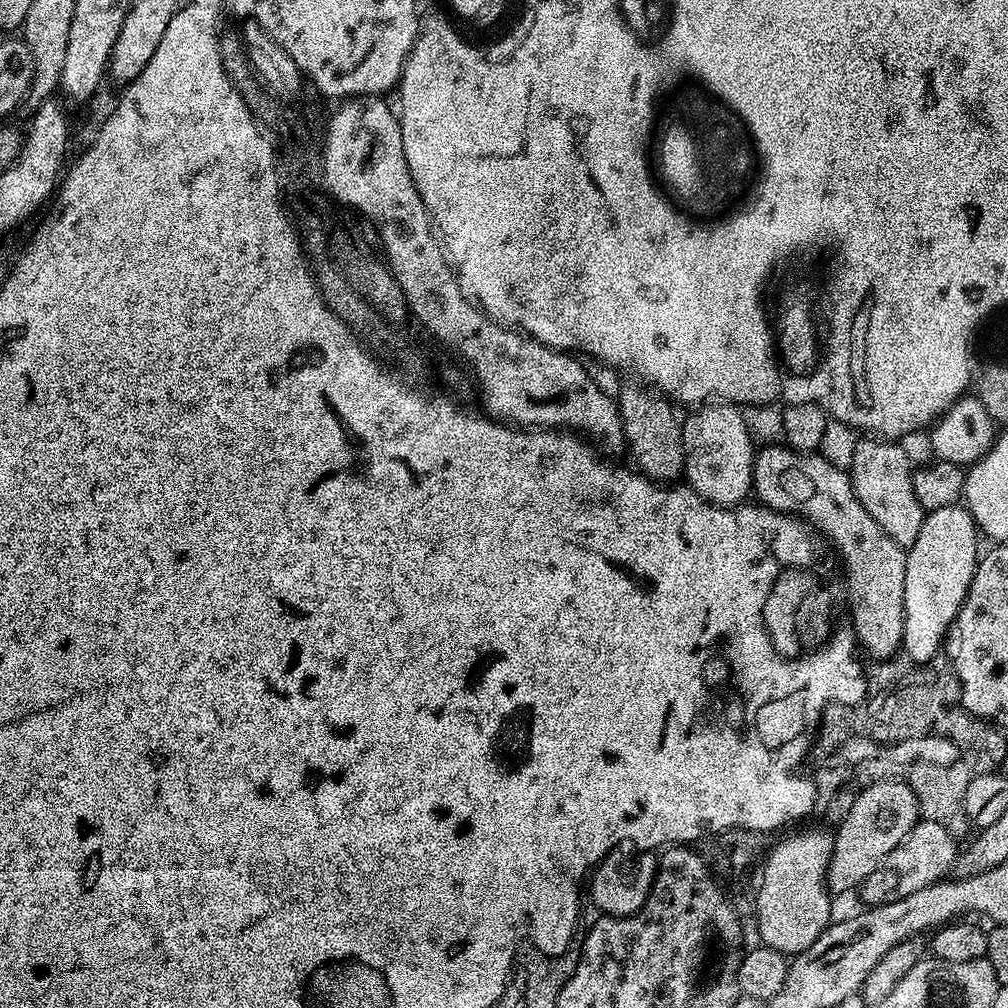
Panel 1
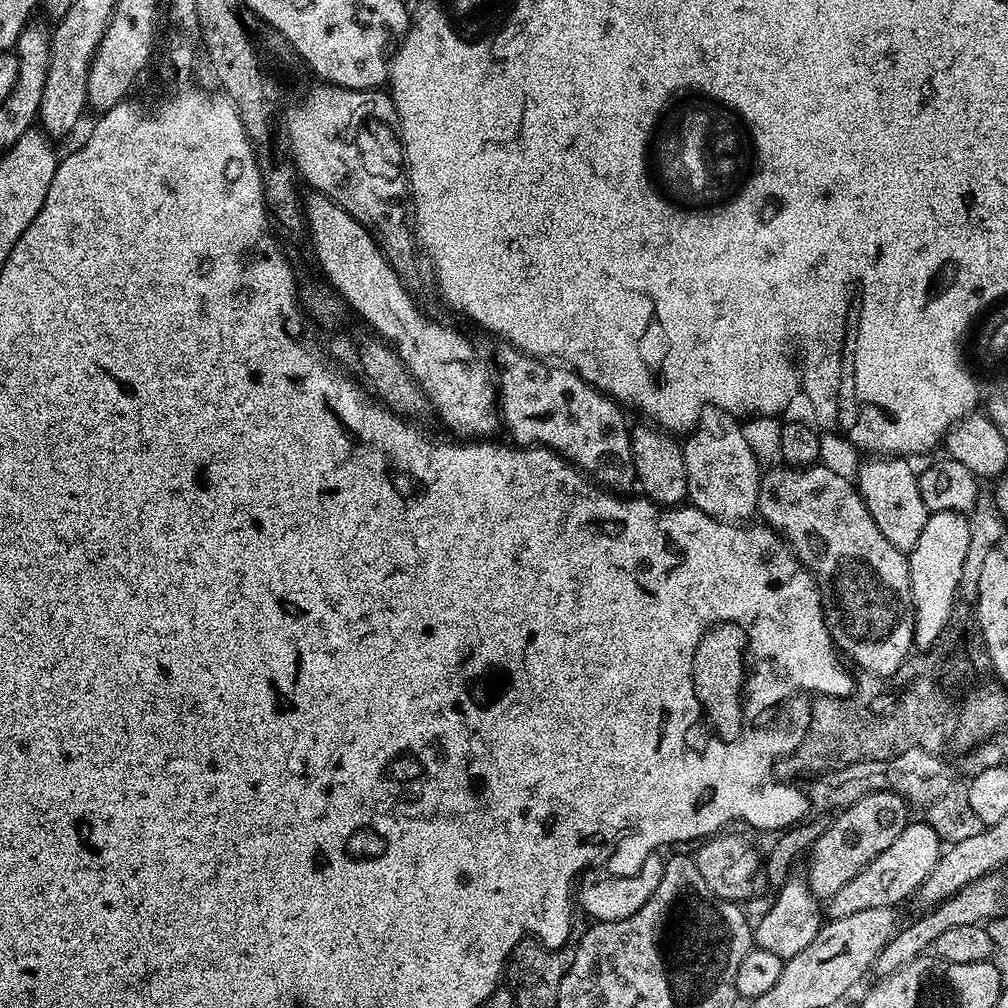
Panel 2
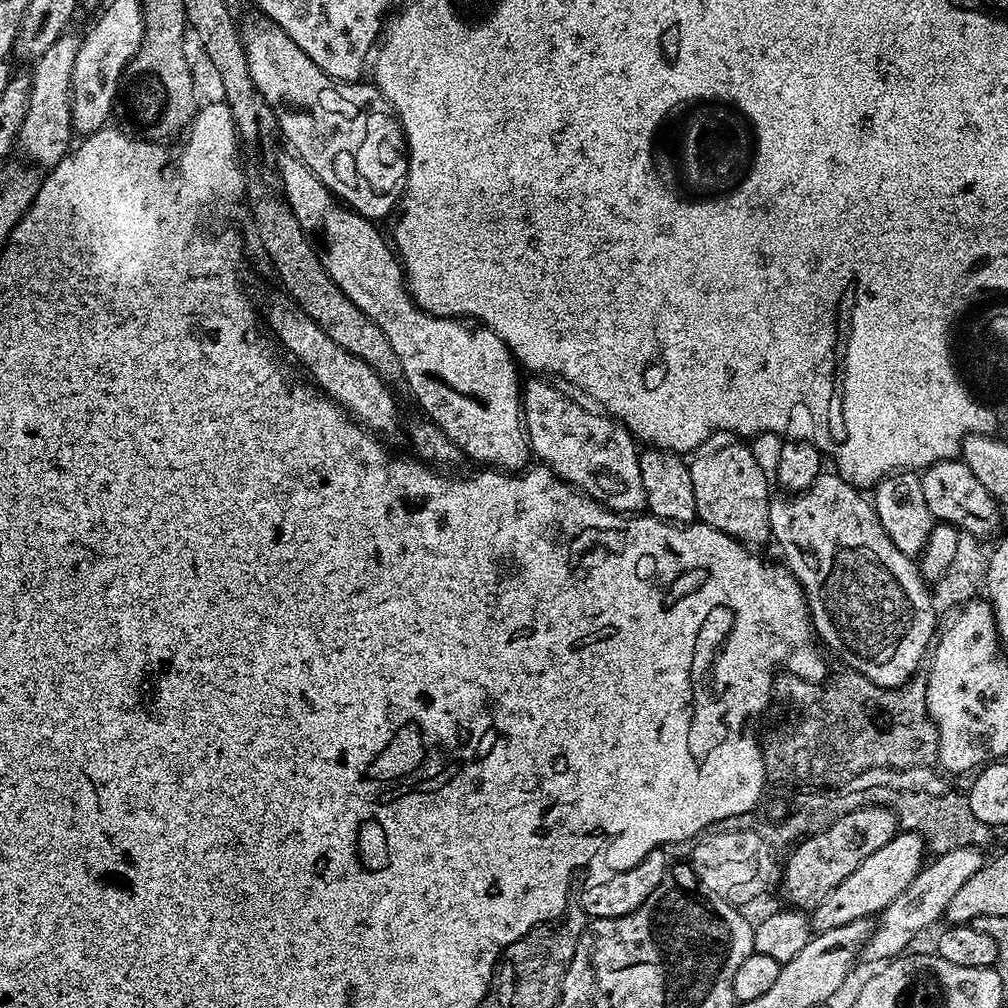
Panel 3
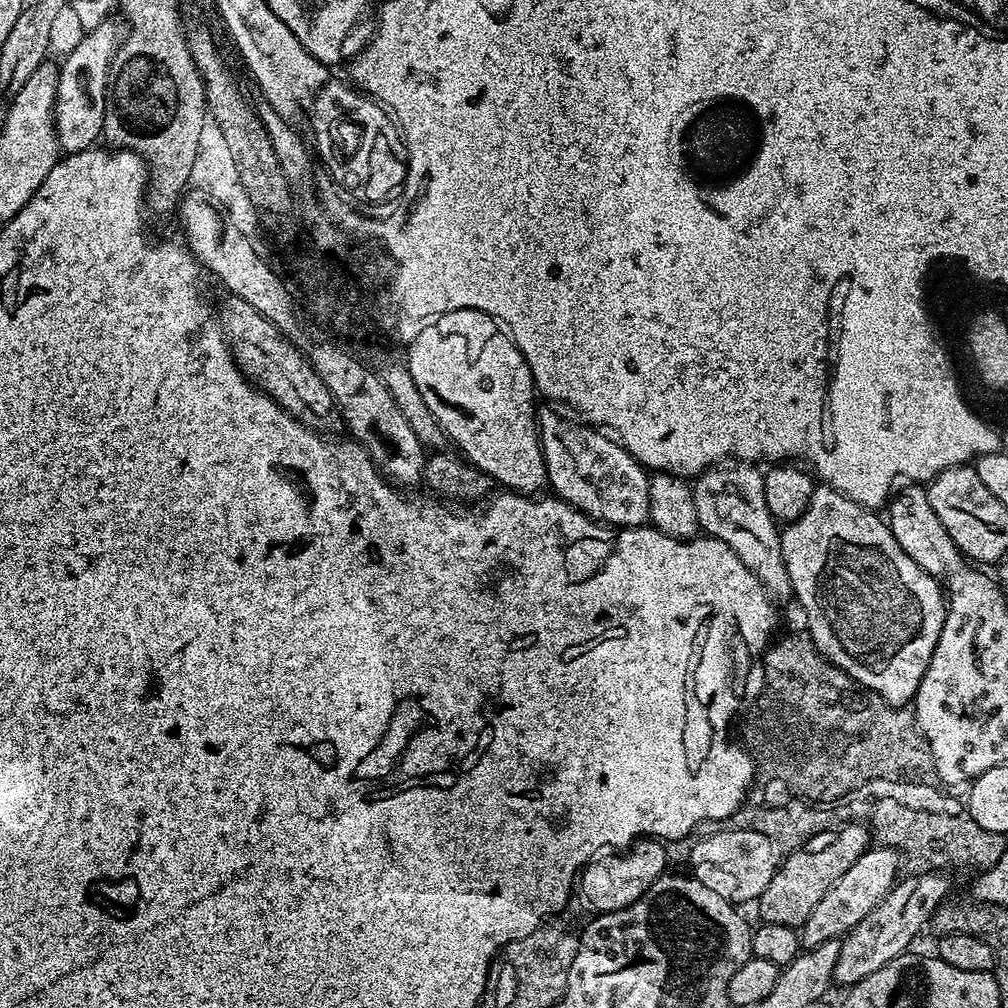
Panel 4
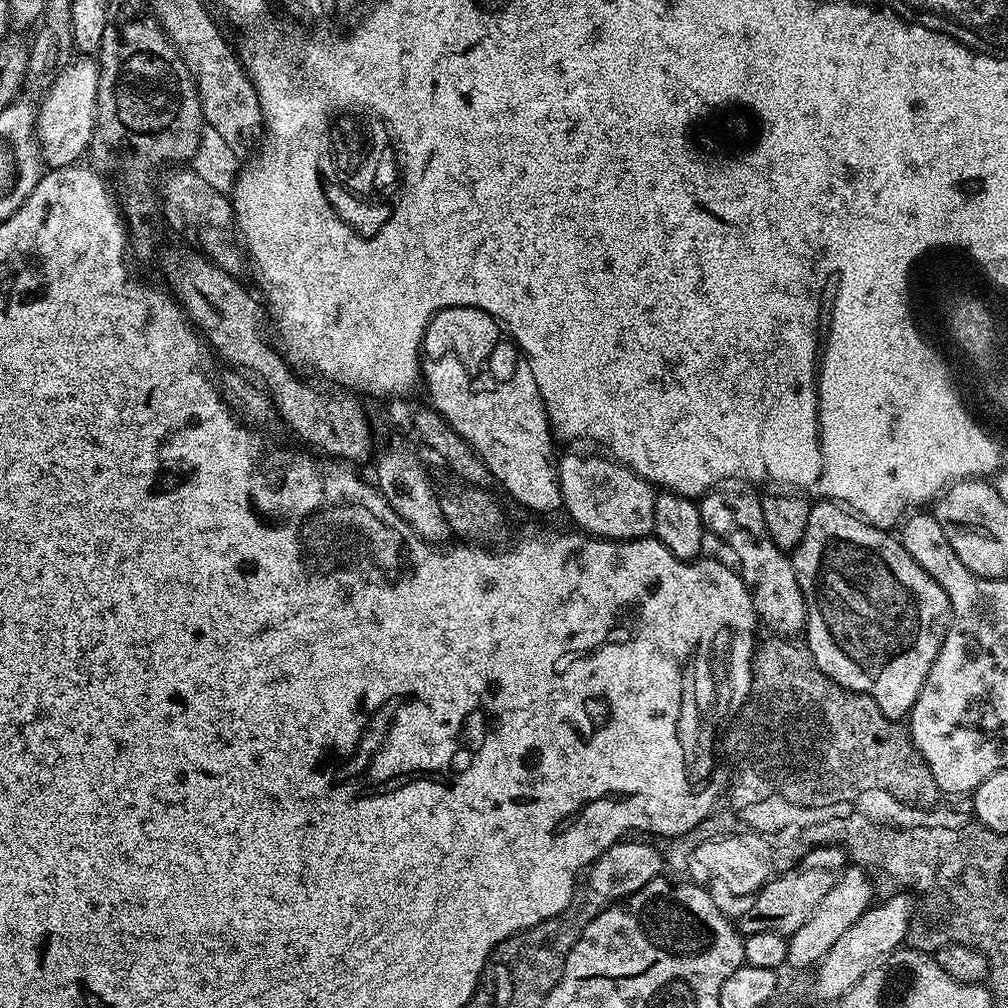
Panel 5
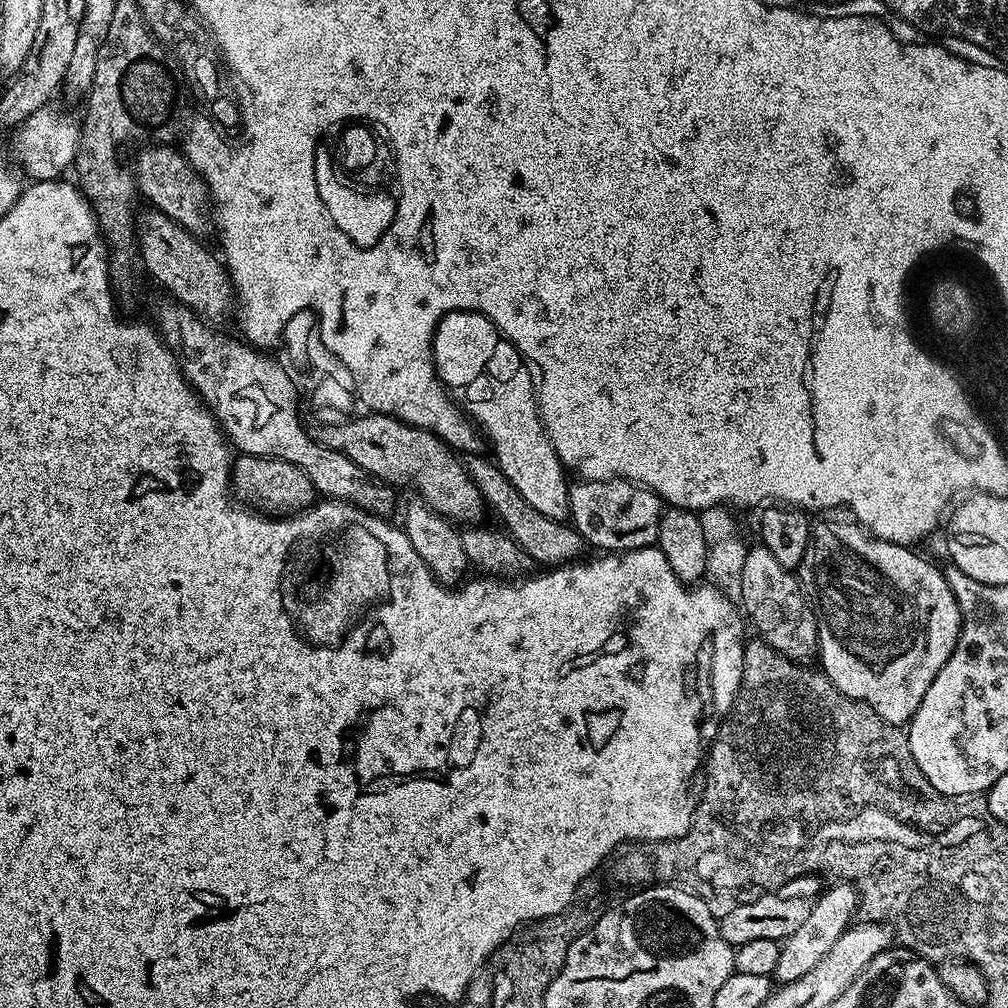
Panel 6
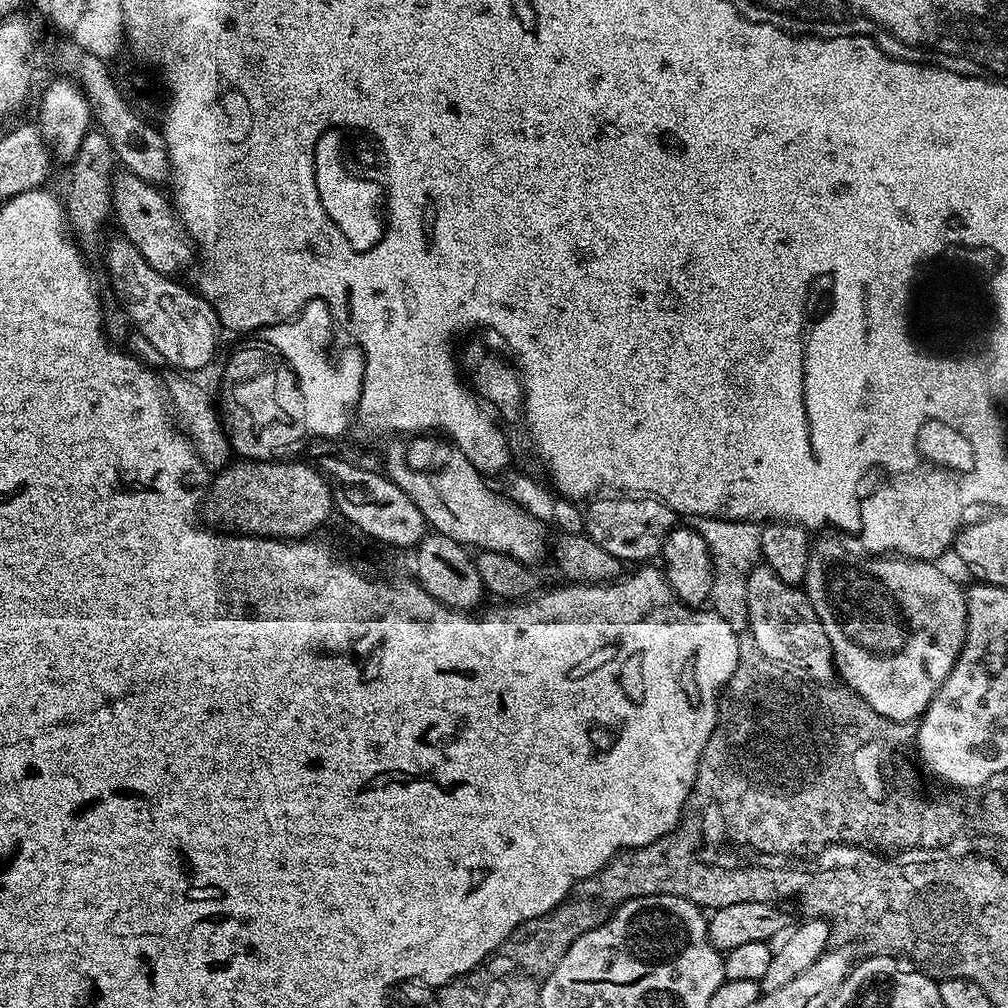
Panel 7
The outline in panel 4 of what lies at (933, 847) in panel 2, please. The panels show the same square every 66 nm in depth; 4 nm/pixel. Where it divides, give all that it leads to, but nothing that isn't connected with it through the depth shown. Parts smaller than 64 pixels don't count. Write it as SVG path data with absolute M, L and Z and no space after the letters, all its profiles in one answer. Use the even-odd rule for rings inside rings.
M869 847L862 858L858 858L858 862L854 862L854 866L850 866L850 870L846 870L830 890L826 890L818 906L810 910L810 918L800 925L801 949L817 948L822 946L822 942L840 940L852 932L854 926L858 926L858 922L862 922L862 918L866 918L866 914L870 914L870 910L874 910L874 906L878 906L878 902L882 902L882 898L886 898L888 891L897 884L900 868L902 870L902 856L895 848Z

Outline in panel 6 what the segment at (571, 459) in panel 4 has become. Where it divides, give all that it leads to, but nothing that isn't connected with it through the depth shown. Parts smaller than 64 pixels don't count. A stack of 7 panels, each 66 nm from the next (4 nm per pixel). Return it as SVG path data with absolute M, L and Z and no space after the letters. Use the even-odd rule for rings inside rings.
M580 478L568 489L570 523L585 545L608 554L623 554L630 550L651 548L660 539L662 501L655 492L619 478Z

